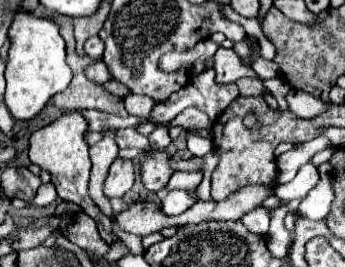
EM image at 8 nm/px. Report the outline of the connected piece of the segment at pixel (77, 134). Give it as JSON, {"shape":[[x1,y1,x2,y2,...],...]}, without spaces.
{"shape":[[78,111,64,113,54,123,38,129,30,137,30,161,36,163,42,171,48,171,52,177,52,183,58,191,58,197,64,201,72,201,80,205,82,211,86,211,98,225,98,233,106,243,113,243,118,240,115,235,112,219,100,213,100,209,94,205,94,201,88,195,88,173,90,173,90,159,88,159,88,145,84,141,86,135,86,119]]}

